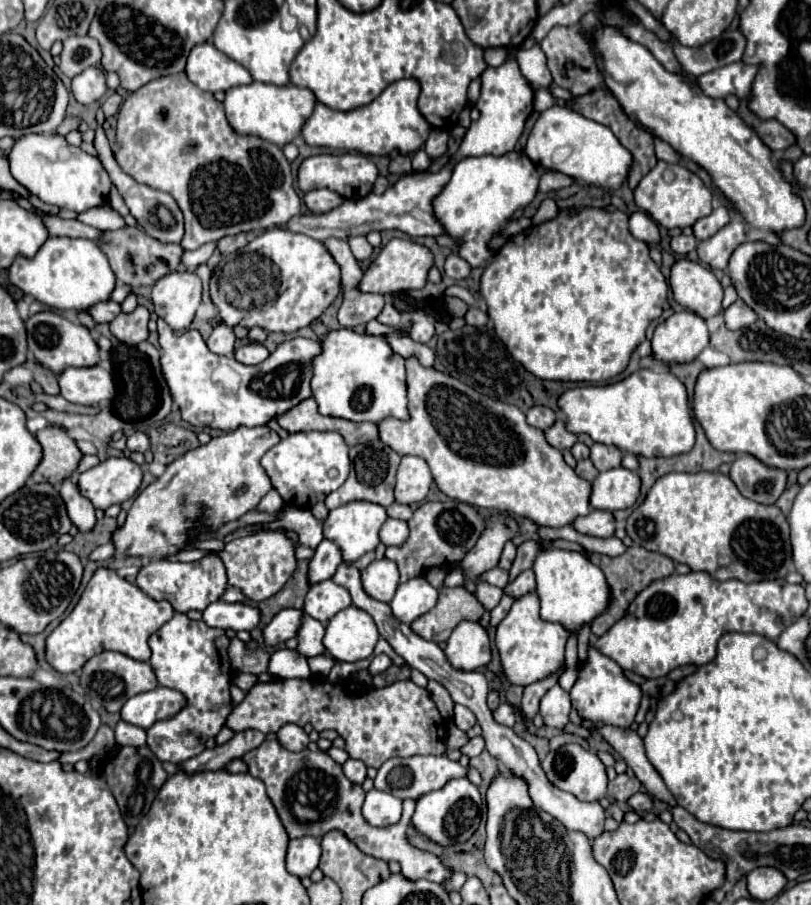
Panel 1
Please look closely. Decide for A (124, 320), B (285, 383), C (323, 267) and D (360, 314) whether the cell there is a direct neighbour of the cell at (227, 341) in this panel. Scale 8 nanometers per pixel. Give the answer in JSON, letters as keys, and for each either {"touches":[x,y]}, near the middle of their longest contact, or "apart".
{"A":"apart","B":{"touches":[215,352]},"C":{"touches":[225,323]},"D":"apart"}

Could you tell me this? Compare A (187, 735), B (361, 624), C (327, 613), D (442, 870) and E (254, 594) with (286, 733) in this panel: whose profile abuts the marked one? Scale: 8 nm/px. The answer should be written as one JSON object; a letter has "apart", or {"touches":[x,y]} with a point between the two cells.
{"A":"apart","B":"apart","C":"apart","D":{"touches":[292,750]},"E":"apart"}

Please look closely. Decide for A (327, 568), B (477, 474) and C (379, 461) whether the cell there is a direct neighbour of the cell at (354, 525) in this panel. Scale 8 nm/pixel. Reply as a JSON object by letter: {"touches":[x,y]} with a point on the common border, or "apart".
{"A":{"touches":[337,547]},"B":"apart","C":{"touches":[359,500]}}

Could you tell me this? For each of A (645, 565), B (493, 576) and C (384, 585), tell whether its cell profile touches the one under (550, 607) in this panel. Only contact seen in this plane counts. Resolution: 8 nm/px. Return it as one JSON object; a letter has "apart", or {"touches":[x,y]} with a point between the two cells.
{"A":{"touches":[606,583]},"B":"apart","C":"apart"}

